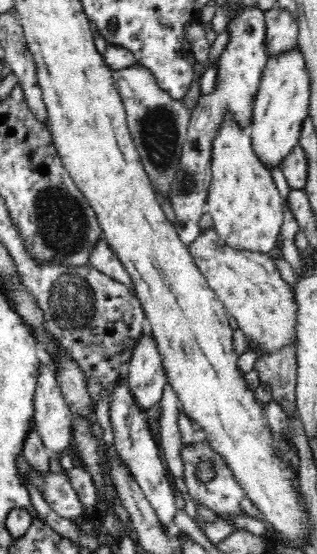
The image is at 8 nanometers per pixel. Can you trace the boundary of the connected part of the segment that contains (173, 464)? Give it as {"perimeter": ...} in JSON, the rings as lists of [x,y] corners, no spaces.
{"perimeter":[[[169,383],[163,388],[162,398],[159,400],[161,411],[160,442],[164,461],[169,472],[176,478],[184,480],[186,467],[184,467],[184,457],[182,457],[182,441],[180,441],[180,403],[175,392],[171,390]]]}

